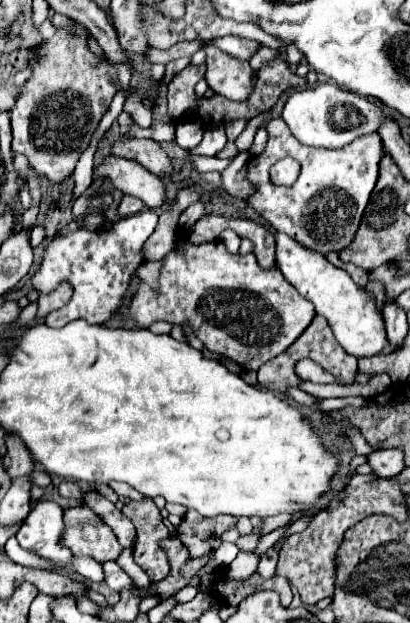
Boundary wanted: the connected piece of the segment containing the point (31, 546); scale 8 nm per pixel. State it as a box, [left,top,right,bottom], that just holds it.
[16,500,72,562]

